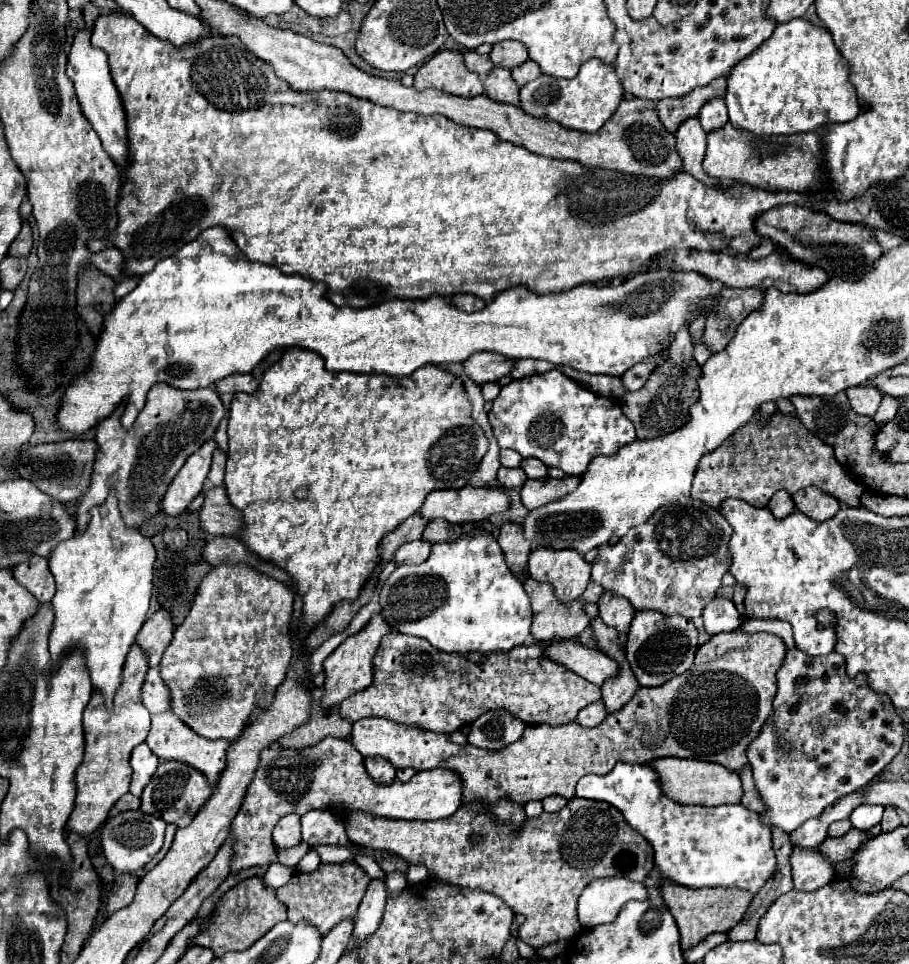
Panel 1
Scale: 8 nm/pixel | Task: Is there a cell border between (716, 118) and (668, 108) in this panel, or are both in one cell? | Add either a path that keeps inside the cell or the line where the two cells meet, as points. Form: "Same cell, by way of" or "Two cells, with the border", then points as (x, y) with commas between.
Two cells, with the border (698, 117), (699, 111), (702, 109), (703, 105), (707, 104), (707, 101), (716, 98), (724, 98)

